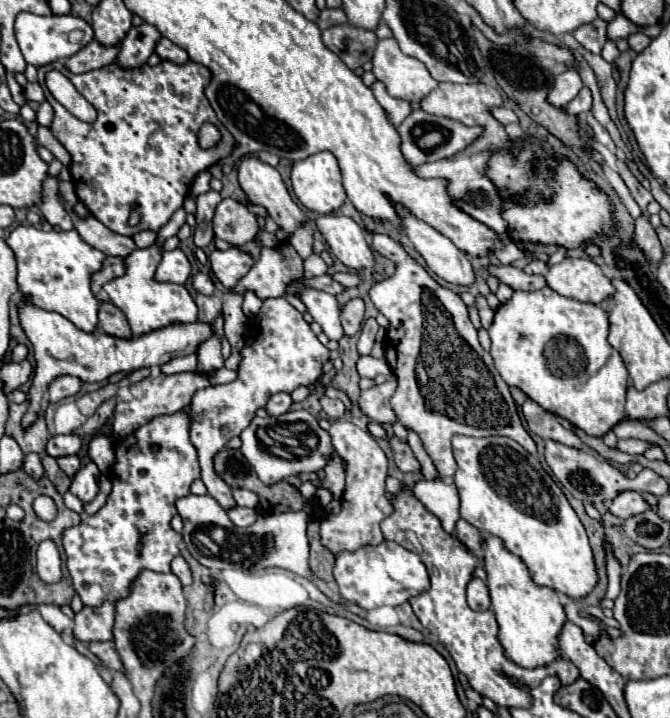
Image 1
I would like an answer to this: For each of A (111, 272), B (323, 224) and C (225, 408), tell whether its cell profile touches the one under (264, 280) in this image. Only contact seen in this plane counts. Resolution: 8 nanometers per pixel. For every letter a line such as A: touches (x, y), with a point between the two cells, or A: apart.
A: apart
B: apart
C: touches (273, 297)

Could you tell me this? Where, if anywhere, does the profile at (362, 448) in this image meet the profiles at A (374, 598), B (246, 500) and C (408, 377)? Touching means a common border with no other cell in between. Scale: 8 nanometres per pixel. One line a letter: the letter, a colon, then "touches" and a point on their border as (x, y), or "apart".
A: touches (358, 547)
B: apart
C: apart

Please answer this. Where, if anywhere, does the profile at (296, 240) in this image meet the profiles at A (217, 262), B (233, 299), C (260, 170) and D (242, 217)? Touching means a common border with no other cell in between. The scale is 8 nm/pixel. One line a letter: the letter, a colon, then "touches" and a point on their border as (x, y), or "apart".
A: apart
B: apart
C: touches (299, 224)
D: apart

